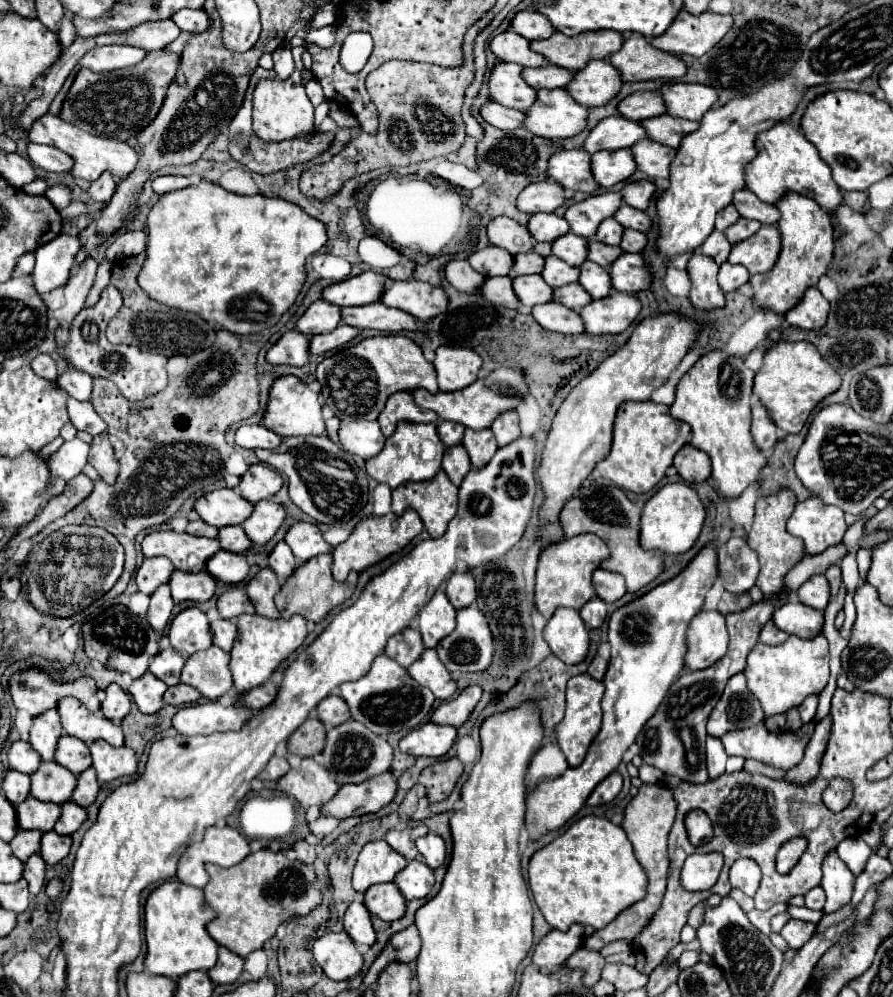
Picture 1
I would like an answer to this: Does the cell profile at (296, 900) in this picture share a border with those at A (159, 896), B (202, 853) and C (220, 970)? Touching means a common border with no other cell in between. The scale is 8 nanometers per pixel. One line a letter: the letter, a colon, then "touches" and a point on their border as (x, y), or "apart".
A: touches (212, 919)
B: touches (220, 866)
C: touches (232, 951)

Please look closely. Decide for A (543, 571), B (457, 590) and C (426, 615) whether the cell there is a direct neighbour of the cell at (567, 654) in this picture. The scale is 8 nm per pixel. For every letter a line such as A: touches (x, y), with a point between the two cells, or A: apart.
A: touches (565, 607)
B: apart
C: apart

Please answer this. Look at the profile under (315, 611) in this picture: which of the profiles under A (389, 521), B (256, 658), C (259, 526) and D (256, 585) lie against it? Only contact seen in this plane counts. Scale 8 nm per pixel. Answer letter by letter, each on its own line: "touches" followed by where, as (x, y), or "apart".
A: touches (332, 573)
B: touches (296, 614)
C: apart
D: touches (274, 601)

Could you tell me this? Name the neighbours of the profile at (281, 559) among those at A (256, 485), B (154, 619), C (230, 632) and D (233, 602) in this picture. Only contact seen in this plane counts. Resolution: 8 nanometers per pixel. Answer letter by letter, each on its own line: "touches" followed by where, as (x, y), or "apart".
A: apart
B: apart
C: apart
D: apart

